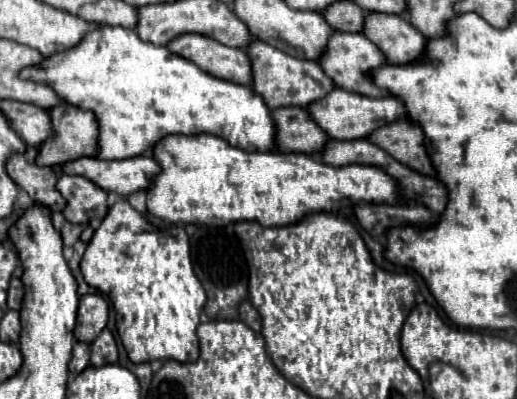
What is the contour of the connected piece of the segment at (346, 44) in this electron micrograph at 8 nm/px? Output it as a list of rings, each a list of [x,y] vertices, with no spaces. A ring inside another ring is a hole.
[[[333,31],[331,39],[327,41],[327,47],[323,51],[323,55],[317,59],[319,67],[325,71],[325,75],[335,83],[335,87],[353,91],[353,93],[361,93],[367,97],[385,97],[389,95],[385,89],[379,89],[375,83],[371,83],[365,73],[383,65],[385,57],[383,53],[365,37],[365,35],[355,35],[355,33],[345,33],[345,31]]]

